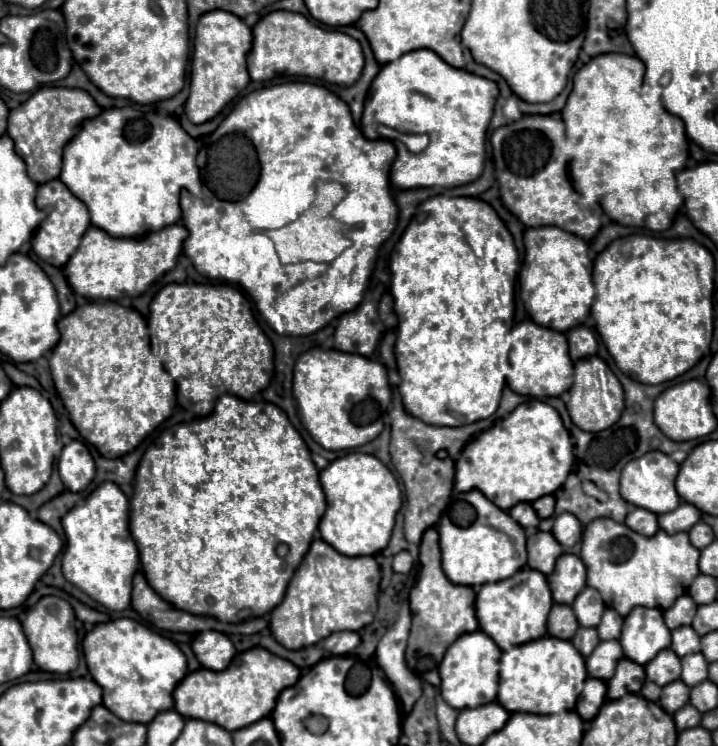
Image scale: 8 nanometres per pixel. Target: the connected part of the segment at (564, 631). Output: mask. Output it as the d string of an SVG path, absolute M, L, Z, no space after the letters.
M554 604L548 616L548 634L570 640L576 630L578 630L578 622L572 608L566 604Z

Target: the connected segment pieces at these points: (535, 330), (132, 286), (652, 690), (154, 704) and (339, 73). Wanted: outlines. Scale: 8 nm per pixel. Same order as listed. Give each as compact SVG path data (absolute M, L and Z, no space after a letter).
M532 320L518 324L512 330L512 350L510 350L510 374L506 378L508 386L516 394L548 398L560 396L572 386L572 360L568 356L568 340L562 332L534 324Z
M182 224L166 226L158 232L150 232L138 238L114 238L104 230L90 226L82 236L82 242L74 256L64 266L64 276L70 288L92 300L122 300L136 298L158 280L162 274L176 266L182 242L186 240L188 230Z
M644 682L644 686L642 686L642 690L640 690L640 694L644 696L644 698L648 698L650 702L658 702L658 698L660 698L660 686L656 686L654 682Z
M118 618L98 624L86 634L84 656L90 676L104 690L104 706L126 722L148 724L160 710L172 710L172 690L188 674L186 656L170 640L146 624Z
M276 10L258 20L254 30L252 52L248 54L248 73L254 82L266 82L280 74L308 76L338 84L352 86L364 68L364 54L360 44L338 30L326 30L312 24L308 18L296 12Z

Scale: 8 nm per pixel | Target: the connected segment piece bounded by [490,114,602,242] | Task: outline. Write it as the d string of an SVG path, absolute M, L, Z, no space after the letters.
M560 114L550 116L522 116L520 120L494 130L492 138L496 180L506 208L528 228L532 226L560 226L578 238L590 242L602 226L602 208L582 208L580 194L572 188L564 154L566 136Z

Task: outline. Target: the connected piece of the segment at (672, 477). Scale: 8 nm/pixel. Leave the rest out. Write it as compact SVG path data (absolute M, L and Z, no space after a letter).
M648 452L642 458L636 458L628 462L622 470L620 478L620 494L628 504L634 504L638 508L646 508L654 514L666 514L668 510L674 510L680 504L680 496L676 494L676 476L678 476L678 464L664 452Z

